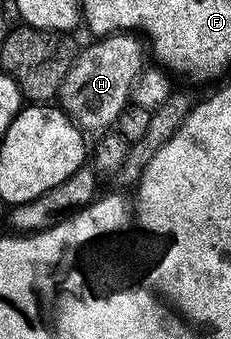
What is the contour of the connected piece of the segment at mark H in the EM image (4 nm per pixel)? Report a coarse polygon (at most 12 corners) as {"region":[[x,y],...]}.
{"region":[[138,35],[76,55],[58,107],[87,134],[114,125],[145,67]]}

